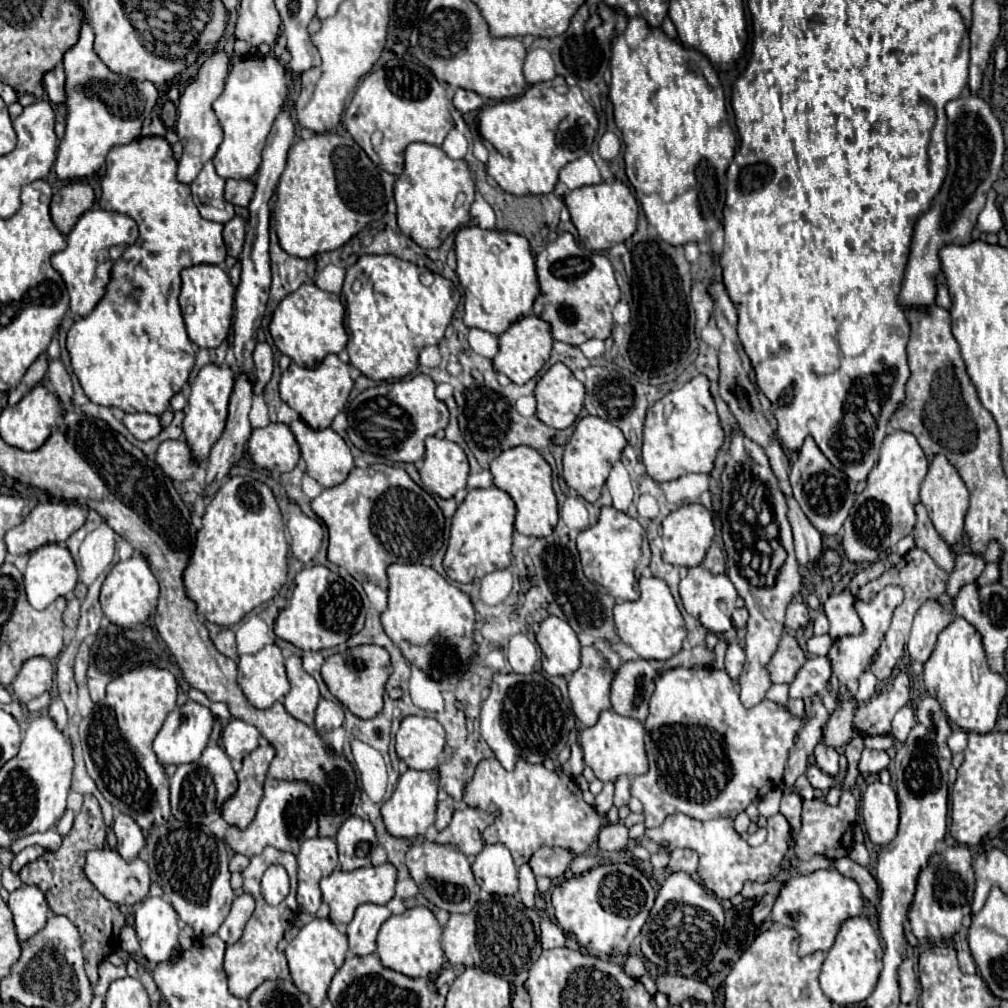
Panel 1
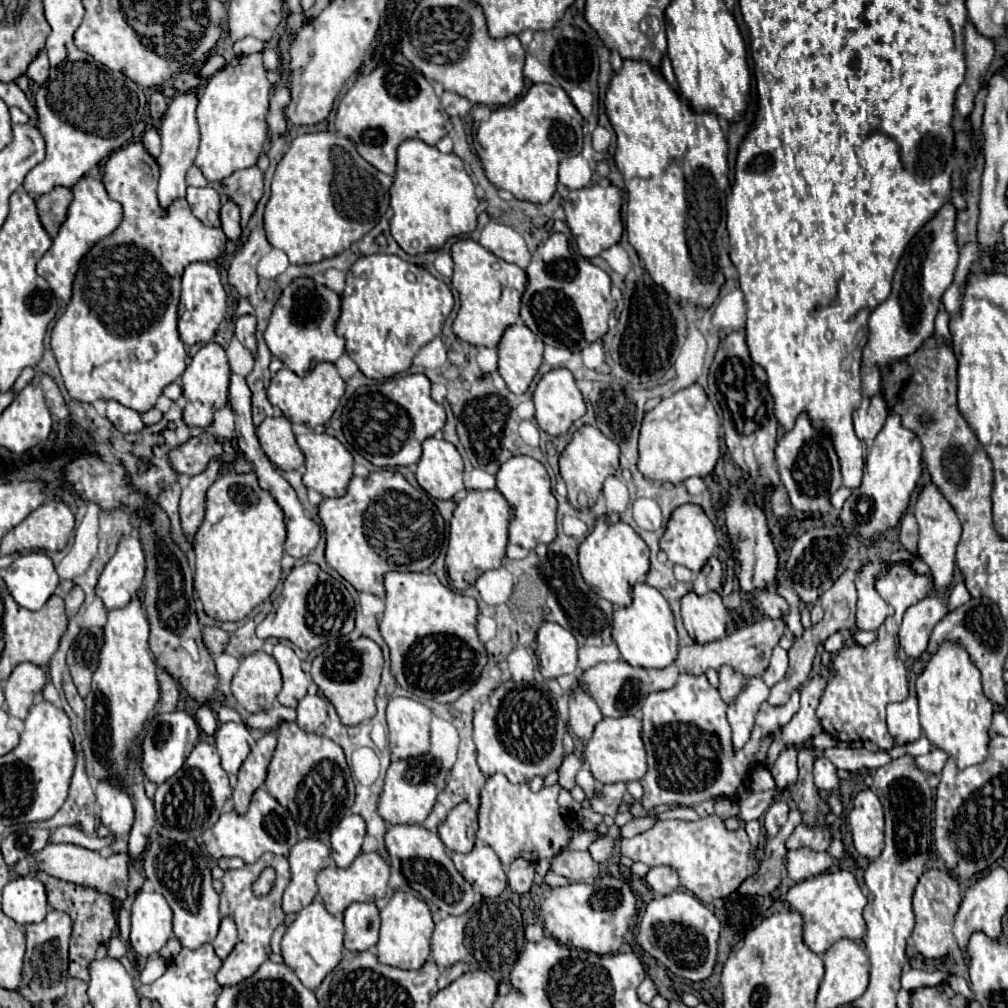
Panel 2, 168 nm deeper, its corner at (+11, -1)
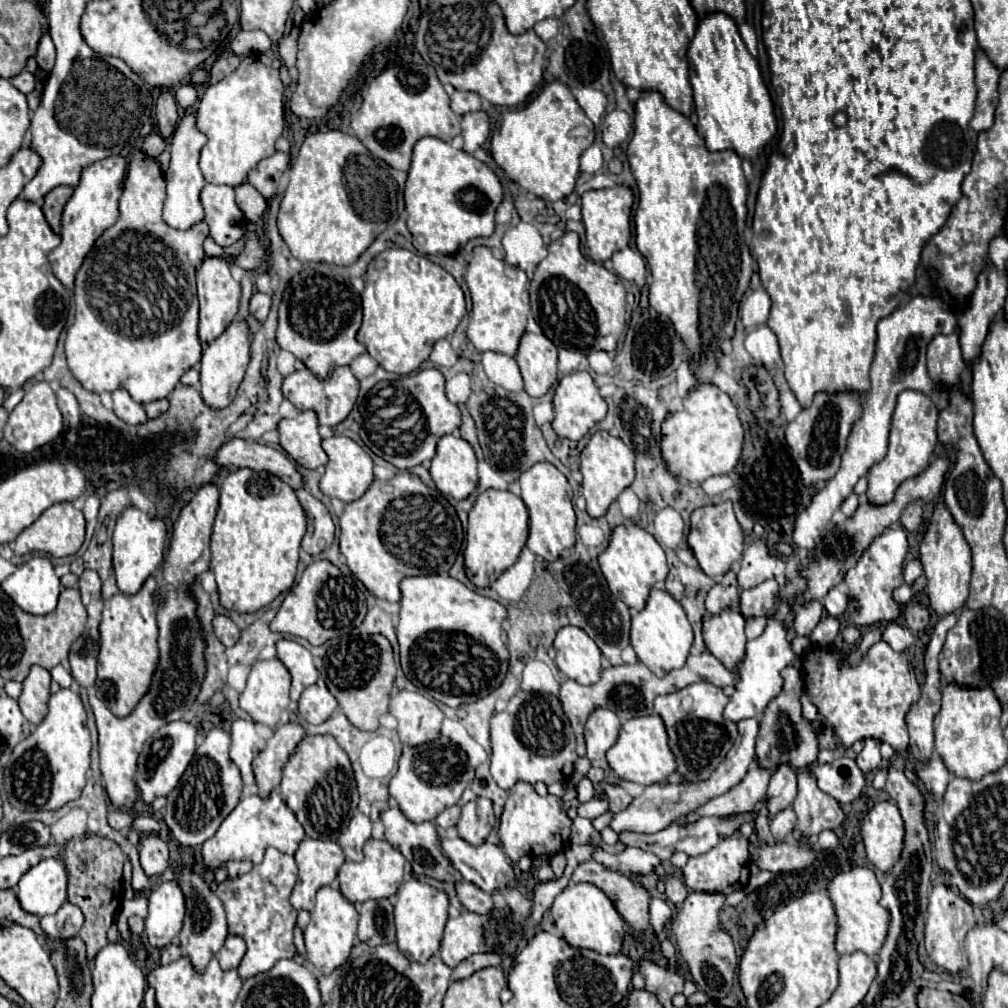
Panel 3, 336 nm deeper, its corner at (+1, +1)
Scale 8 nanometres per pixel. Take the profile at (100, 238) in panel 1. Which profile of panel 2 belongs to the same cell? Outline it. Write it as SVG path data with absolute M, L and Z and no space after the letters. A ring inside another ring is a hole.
M83 177L71 191L75 197L73 197L73 203L69 205L67 219L61 225L57 237L53 239L51 249L37 263L37 273L49 281L55 297L63 299L63 301L69 301L69 297L73 295L73 277L77 275L77 265L79 265L81 257L97 241L109 237L109 233L113 233L117 229L117 225L121 225L121 217L123 217L121 205L117 201L109 199L109 195L99 179Z

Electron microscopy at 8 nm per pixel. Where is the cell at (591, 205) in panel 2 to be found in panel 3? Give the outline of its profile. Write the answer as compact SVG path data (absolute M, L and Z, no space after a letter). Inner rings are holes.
M615 185L611 189L587 191L581 195L581 211L583 223L587 229L587 249L589 257L597 263L611 259L615 251L621 251L629 245L631 239L631 207L633 207L633 193L625 185Z

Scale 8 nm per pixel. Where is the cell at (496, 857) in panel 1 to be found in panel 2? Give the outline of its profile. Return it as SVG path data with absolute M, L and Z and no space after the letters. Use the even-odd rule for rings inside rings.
M477 843L471 853L451 853L457 871L471 883L481 897L499 897L507 887L507 877L497 853L483 843Z

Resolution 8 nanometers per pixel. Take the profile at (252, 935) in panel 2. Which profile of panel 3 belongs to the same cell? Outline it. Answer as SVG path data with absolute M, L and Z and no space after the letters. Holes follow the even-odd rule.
M275 847L265 851L265 859L259 865L237 879L227 879L215 889L215 895L225 905L229 935L237 935L247 943L247 953L237 967L241 979L249 979L257 973L269 971L279 959L293 959L297 949L293 945L293 927L297 911L289 903L291 891L297 883L297 863L291 855L283 855Z

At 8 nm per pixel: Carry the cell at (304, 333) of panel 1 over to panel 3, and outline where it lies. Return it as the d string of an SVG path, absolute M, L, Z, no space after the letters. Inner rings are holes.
M319 263L315 269L297 273L279 305L277 343L303 361L319 379L327 379L335 367L349 365L367 349L357 343L355 335L361 327L361 297L339 273Z

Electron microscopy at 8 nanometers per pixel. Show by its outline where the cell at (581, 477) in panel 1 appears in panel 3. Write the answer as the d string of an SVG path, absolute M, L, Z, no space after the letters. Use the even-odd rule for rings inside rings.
M597 431L589 445L581 453L581 473L583 473L583 497L587 501L587 513L593 519L599 519L607 513L609 505L619 497L623 489L627 489L635 479L635 453L617 437L607 431Z

